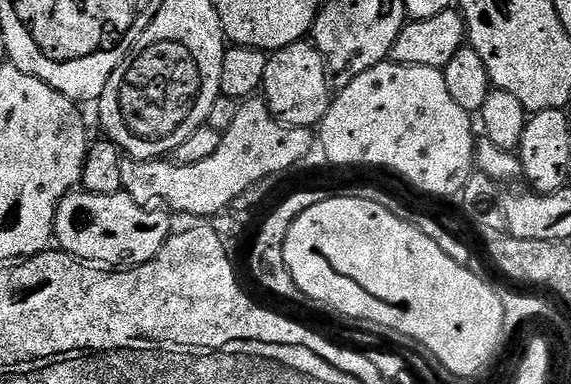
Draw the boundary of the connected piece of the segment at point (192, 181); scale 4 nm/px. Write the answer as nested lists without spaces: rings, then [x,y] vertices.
[[[249,98],[240,104],[230,130],[222,133],[218,150],[214,150],[210,158],[202,158],[202,162],[193,164],[178,164],[168,158],[125,158],[122,162],[122,190],[134,198],[134,202],[145,206],[159,202],[173,213],[211,218],[229,211],[234,198],[245,193],[262,178],[279,177],[280,172],[287,168],[295,169],[310,150],[313,141],[313,129],[283,124],[274,118],[274,114],[270,114],[263,99]]]

